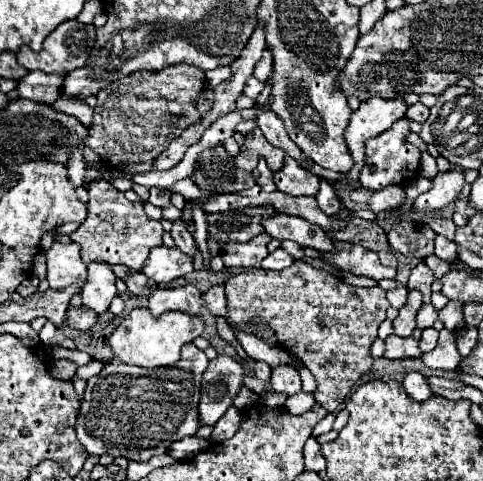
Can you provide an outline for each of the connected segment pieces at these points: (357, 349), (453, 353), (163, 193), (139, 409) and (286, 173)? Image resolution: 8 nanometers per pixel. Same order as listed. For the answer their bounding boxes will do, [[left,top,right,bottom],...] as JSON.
[[226,260,390,412],[420,330,462,370],[150,188,170,206],[78,342,208,462],[274,156,320,196]]

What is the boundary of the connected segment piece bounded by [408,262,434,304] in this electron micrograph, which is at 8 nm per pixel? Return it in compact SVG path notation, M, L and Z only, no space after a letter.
M420 262L420 264L416 264L412 268L412 274L408 278L408 290L412 290L412 288L420 290L422 296L424 296L424 304L428 304L430 302L430 294L432 294L432 290L430 290L432 282L434 282L432 270L424 262Z

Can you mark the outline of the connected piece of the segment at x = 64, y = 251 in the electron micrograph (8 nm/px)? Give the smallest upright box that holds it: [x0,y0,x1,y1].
[46,242,87,290]

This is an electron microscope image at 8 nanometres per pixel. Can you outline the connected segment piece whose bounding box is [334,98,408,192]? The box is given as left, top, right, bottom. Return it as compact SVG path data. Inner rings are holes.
M370 98L366 102L360 102L360 108L352 114L350 124L344 132L346 144L350 148L350 154L354 158L354 168L348 172L350 182L336 182L334 188L340 190L356 190L360 186L358 174L364 166L364 140L374 138L382 134L384 130L392 128L392 124L400 118L406 116L408 104L404 98L394 98L394 100L384 100L384 98Z

